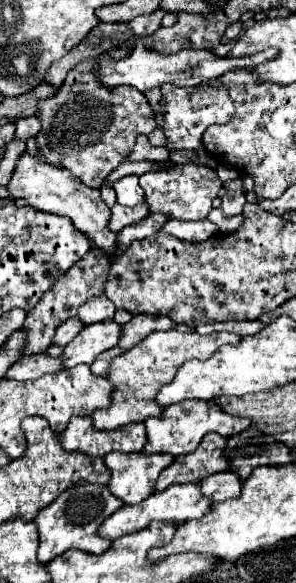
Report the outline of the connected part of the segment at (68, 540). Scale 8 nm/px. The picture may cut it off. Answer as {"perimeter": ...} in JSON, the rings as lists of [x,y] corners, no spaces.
{"perimeter":[[[82,483],[74,489],[66,489],[56,497],[52,505],[42,509],[34,523],[38,525],[40,533],[40,549],[38,549],[38,559],[42,563],[50,563],[54,557],[68,549],[80,549],[86,553],[100,555],[110,549],[112,541],[104,539],[98,535],[98,527],[104,523],[106,517],[110,517],[116,509],[120,509],[124,503],[110,493],[108,487],[98,485],[98,483]]]}

